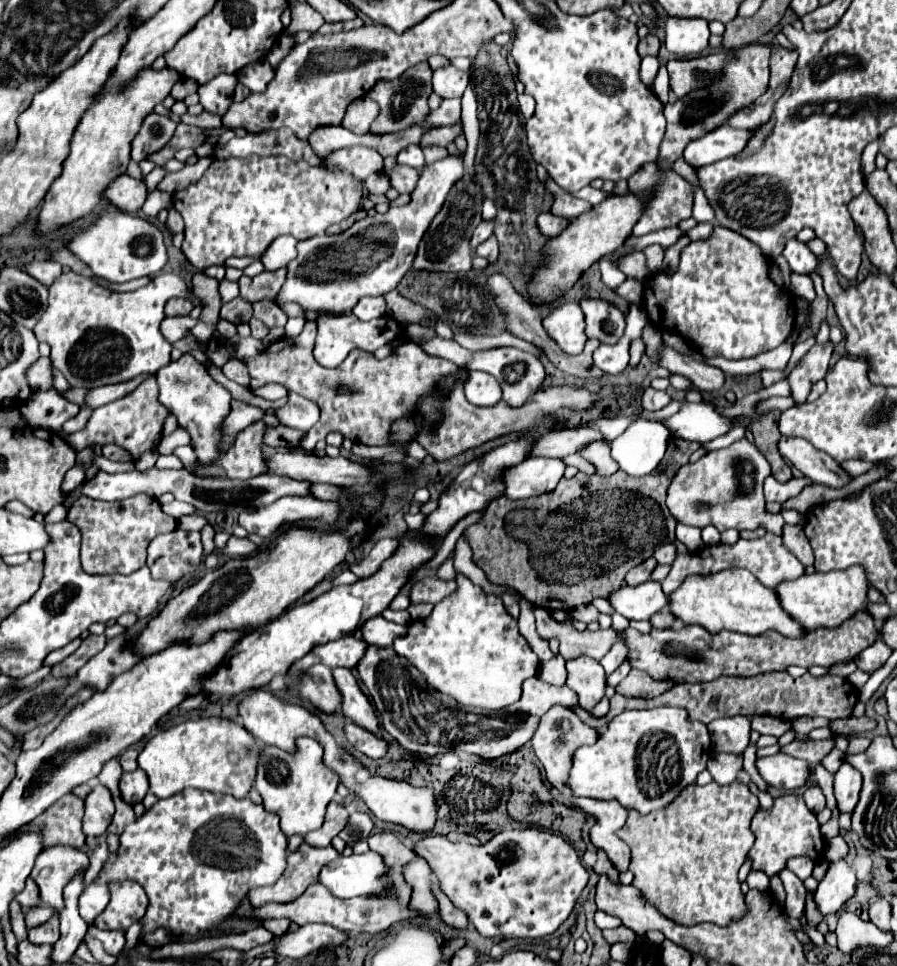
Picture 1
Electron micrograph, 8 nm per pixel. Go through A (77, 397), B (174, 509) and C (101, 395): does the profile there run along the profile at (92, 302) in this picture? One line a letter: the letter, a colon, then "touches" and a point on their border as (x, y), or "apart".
A: touches (80, 386)
B: apart
C: touches (119, 382)

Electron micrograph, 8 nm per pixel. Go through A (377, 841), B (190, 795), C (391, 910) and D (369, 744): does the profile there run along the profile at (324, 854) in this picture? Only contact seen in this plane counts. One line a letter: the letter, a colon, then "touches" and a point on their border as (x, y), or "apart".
A: apart
B: touches (271, 884)
C: touches (287, 901)
D: apart

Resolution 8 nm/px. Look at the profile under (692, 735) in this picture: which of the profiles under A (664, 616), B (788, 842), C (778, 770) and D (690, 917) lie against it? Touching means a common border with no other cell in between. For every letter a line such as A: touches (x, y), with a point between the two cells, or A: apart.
A: apart
B: apart
C: apart
D: touches (665, 806)

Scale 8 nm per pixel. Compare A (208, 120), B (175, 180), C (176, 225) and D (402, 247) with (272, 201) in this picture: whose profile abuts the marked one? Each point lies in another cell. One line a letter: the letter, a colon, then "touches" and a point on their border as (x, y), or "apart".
A: apart
B: touches (196, 181)
C: touches (181, 217)
D: touches (313, 236)

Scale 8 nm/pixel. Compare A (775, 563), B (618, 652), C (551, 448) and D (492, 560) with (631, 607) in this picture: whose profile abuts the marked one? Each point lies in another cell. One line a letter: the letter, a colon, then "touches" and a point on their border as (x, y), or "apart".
A: touches (663, 590)
B: apart
C: apart
D: touches (613, 590)

